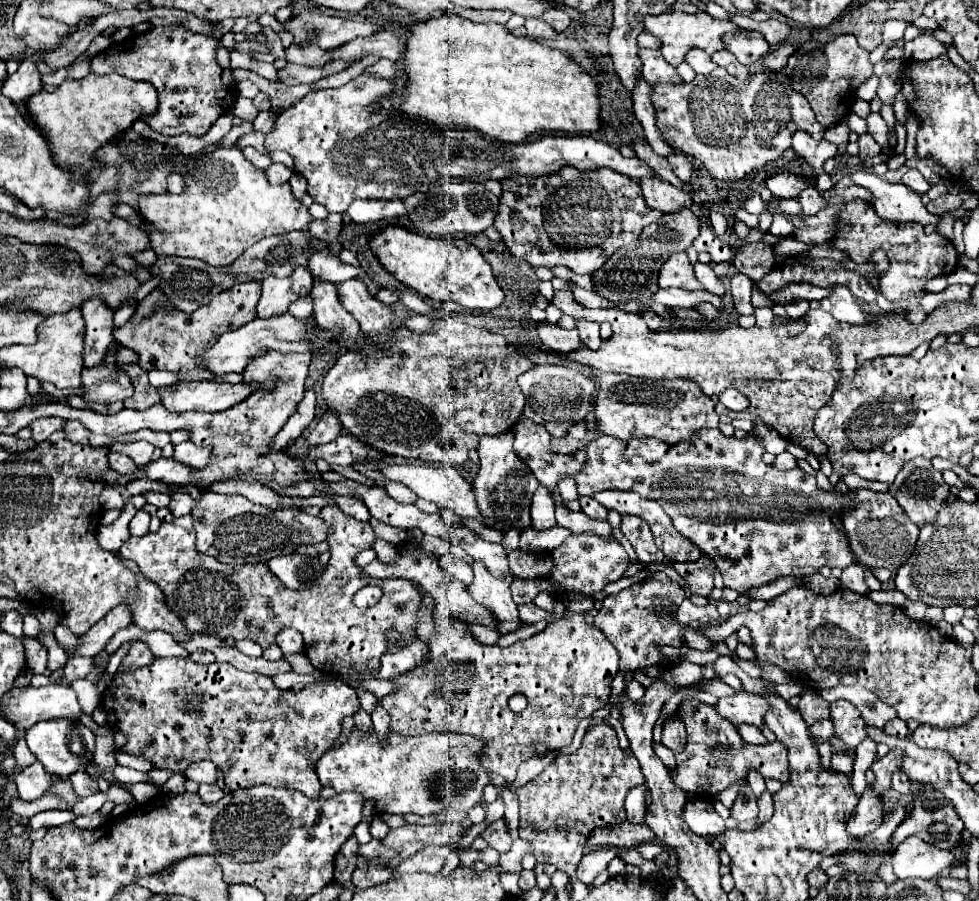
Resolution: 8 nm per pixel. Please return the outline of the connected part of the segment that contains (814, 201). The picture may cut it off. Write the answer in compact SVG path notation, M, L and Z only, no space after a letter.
M805 189L795 199L803 205L803 215L815 215L823 207L821 203L825 203L817 189Z

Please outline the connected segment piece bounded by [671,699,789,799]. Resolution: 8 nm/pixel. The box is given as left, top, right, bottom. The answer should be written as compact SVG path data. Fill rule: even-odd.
M683 699L677 709L677 717L687 727L687 745L681 753L675 755L677 765L675 769L671 769L671 779L685 793L711 799L715 793L727 789L729 785L745 781L751 769L761 773L763 779L779 779L781 783L789 779L787 747L783 747L783 743L779 741L767 745L745 743L731 721L721 717L711 705L699 699Z

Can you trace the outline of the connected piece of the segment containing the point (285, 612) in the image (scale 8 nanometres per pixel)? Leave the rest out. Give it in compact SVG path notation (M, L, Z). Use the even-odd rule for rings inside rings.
M327 505L319 513L321 519L325 519L333 531L329 535L329 549L331 559L327 563L327 569L323 571L323 577L319 585L311 585L311 589L293 591L281 585L281 581L269 571L265 563L257 565L237 565L229 567L219 563L217 559L209 555L201 555L195 547L195 531L193 531L193 517L183 515L171 523L161 523L157 533L147 533L143 537L129 537L123 547L119 549L121 559L131 559L137 563L139 571L159 585L163 591L167 607L185 623L185 627L191 633L205 633L205 631L217 631L221 639L251 639L257 641L263 649L275 643L275 635L279 635L281 629L293 627L303 635L305 641L305 655L313 663L313 667L325 675L347 675L347 673L359 673L359 671L377 671L381 655L387 651L387 633L397 631L405 643L411 643L417 635L419 625L419 607L421 607L421 595L407 579L367 579L361 577L361 569L353 563L355 555L363 549L369 549L375 541L375 533L369 523L361 523L349 515L345 515L337 505ZM367 585L379 585L383 589L383 597L377 601L377 605L359 609L353 605L353 595L357 589Z

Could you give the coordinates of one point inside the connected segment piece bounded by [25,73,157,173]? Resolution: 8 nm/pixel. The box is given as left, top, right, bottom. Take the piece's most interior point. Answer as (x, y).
(78, 117)

